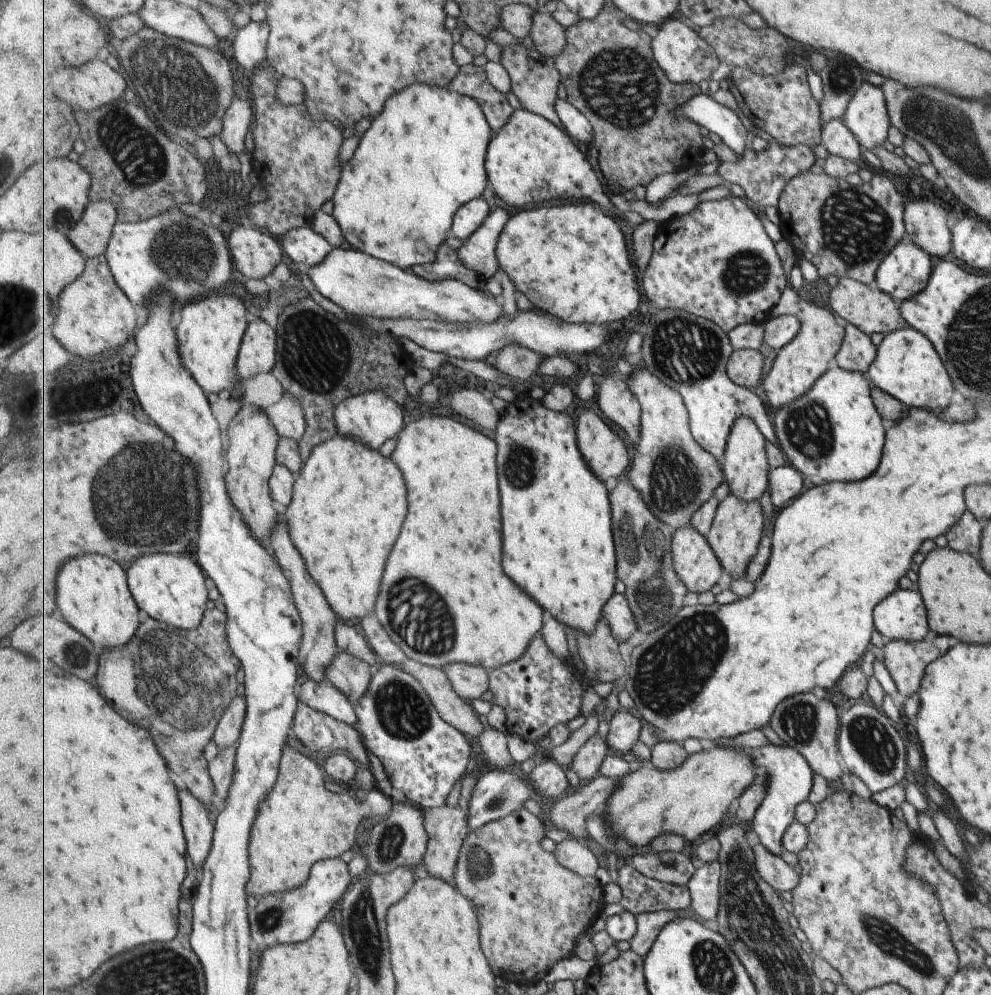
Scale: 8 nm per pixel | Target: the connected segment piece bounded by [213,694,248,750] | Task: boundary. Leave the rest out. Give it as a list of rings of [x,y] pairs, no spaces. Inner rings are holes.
[[[245,694],[233,698],[232,706],[229,706],[229,710],[221,720],[221,725],[217,728],[216,738],[213,738],[219,750],[237,745],[242,736],[247,708]]]

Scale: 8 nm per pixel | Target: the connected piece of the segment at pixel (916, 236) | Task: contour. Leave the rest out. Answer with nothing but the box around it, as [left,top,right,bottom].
[902,200,951,258]

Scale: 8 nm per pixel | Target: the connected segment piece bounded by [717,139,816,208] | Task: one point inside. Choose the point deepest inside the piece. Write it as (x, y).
(764, 176)

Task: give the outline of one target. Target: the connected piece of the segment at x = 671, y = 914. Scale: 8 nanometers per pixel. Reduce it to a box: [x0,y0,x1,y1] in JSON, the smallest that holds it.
[629,908,704,958]

